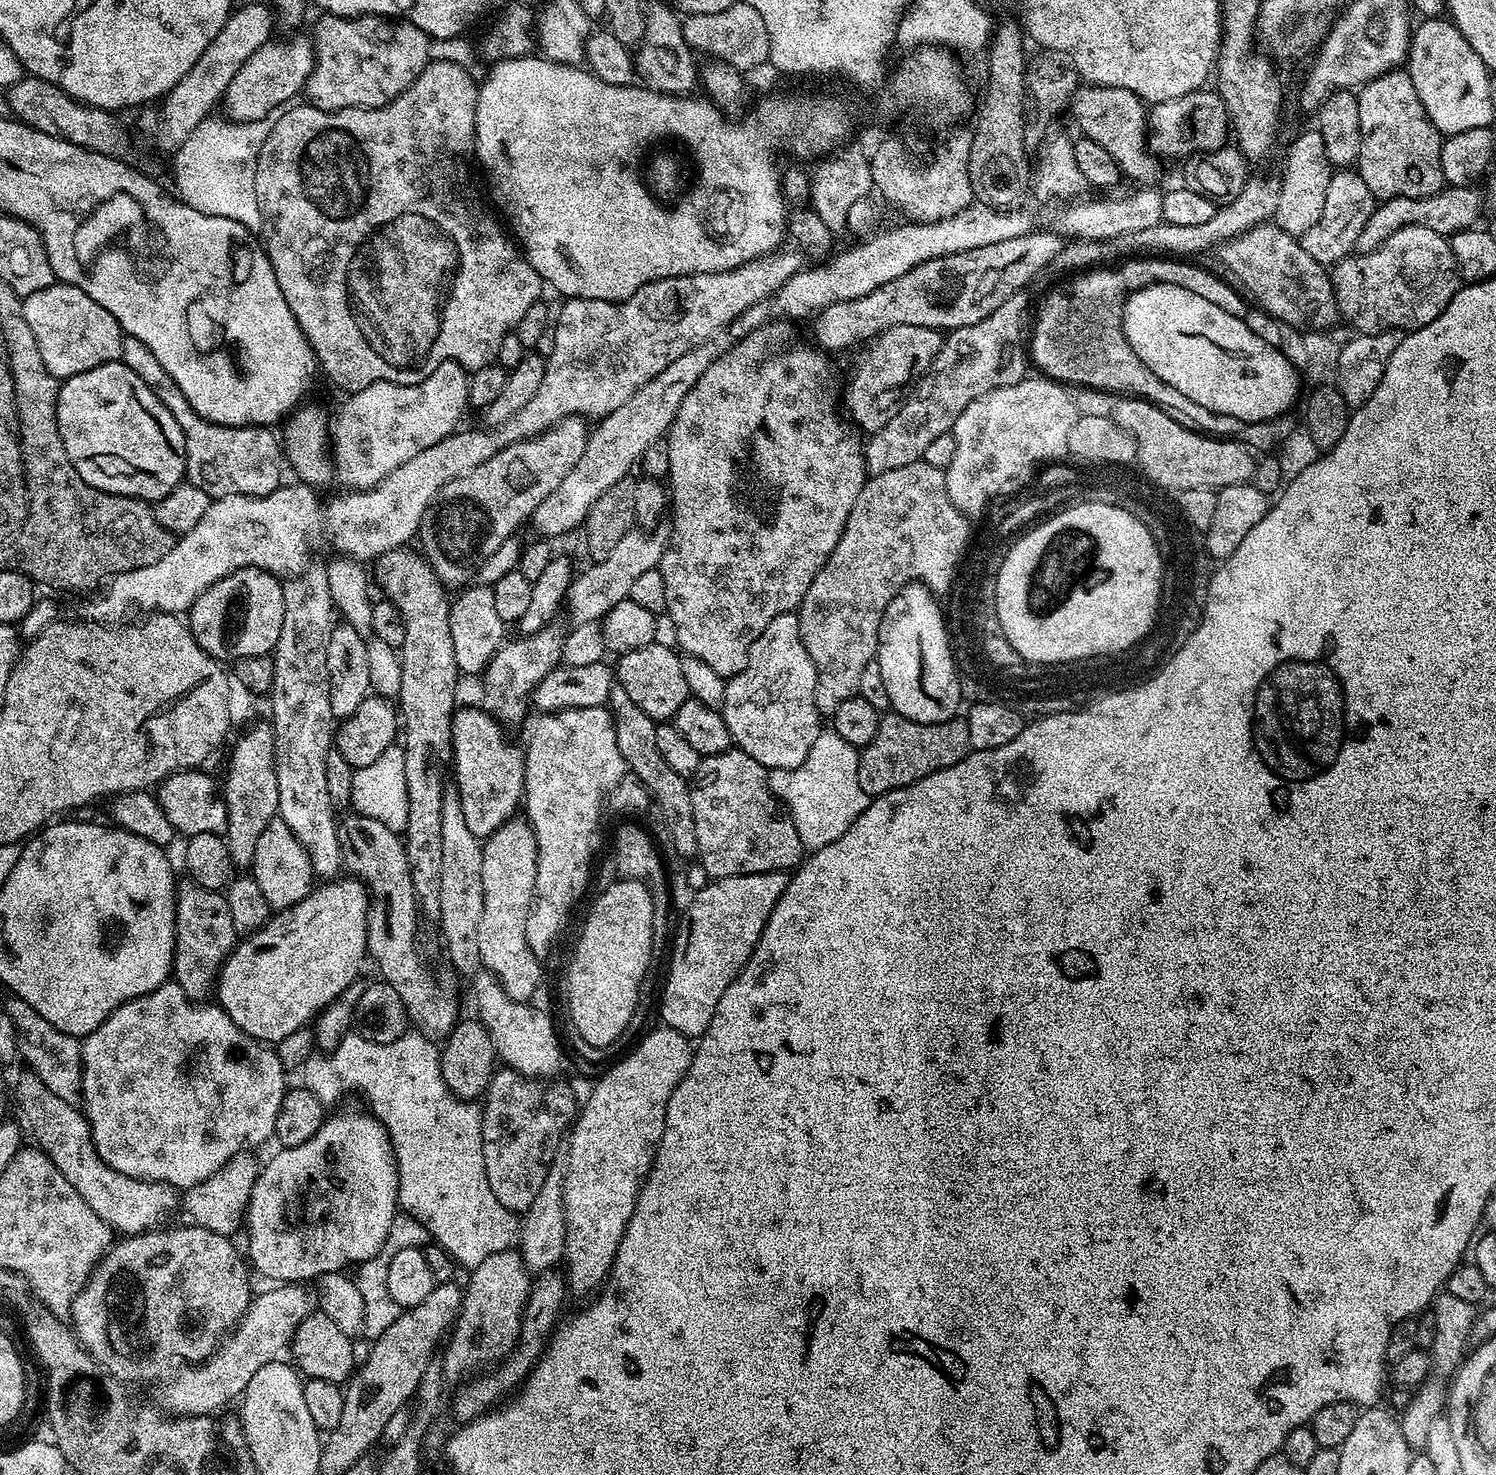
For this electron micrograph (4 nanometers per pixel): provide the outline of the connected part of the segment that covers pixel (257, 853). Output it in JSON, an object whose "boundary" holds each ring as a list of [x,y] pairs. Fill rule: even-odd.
{"boundary":[[[279,818],[272,820],[270,826],[262,830],[262,838],[258,838],[258,846],[254,850],[250,875],[256,879],[255,891],[272,910],[289,908],[302,902],[302,898],[306,898],[314,887],[312,863],[302,842],[294,838],[290,826],[286,826],[286,822]]]}

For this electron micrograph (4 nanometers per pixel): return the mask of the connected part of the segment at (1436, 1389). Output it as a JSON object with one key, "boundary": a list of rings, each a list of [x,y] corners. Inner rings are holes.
{"boundary":[[[1444,1290],[1432,1301],[1430,1315],[1434,1318],[1434,1338],[1430,1345],[1432,1371],[1411,1393],[1412,1401],[1405,1406],[1404,1413],[1399,1413],[1398,1416],[1402,1434],[1409,1448],[1413,1450],[1423,1449],[1431,1423],[1445,1411],[1450,1381],[1455,1377],[1456,1369],[1463,1364],[1465,1355],[1469,1351],[1472,1327],[1478,1312],[1470,1302],[1462,1302],[1462,1298],[1454,1298],[1454,1294]]]}

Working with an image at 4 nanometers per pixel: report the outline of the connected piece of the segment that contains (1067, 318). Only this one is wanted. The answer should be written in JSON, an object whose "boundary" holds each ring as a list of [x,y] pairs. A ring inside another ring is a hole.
{"boundary":[[[1131,258],[1117,268],[1108,267],[1110,266],[1095,266],[1077,271],[1067,277],[1069,280],[1061,279],[1058,290],[1049,287],[1043,293],[1042,298],[1050,300],[1045,300],[1046,308],[1042,318],[1034,318],[1038,321],[1038,332],[1030,332],[1030,360],[1034,368],[1040,371],[1037,373],[1065,386],[1081,384],[1084,388],[1097,388],[1100,392],[1120,392],[1116,394],[1149,400],[1156,396],[1158,374],[1151,372],[1132,348],[1124,348],[1127,338],[1122,327],[1122,309],[1125,294],[1152,284],[1152,264],[1142,264],[1138,258]]]}

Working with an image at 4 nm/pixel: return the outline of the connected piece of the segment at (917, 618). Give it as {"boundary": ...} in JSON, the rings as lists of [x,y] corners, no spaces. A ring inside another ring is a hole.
{"boundary":[[[919,582],[907,584],[886,606],[880,623],[880,645],[876,661],[889,695],[891,711],[923,724],[953,719],[960,708],[961,686],[953,679],[952,665],[958,662],[948,641],[949,625],[933,593]]]}

